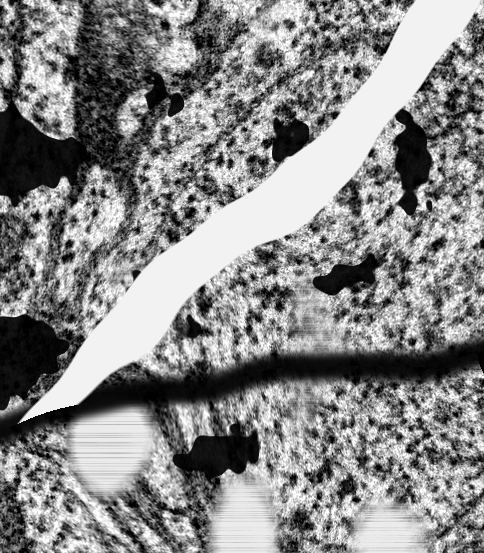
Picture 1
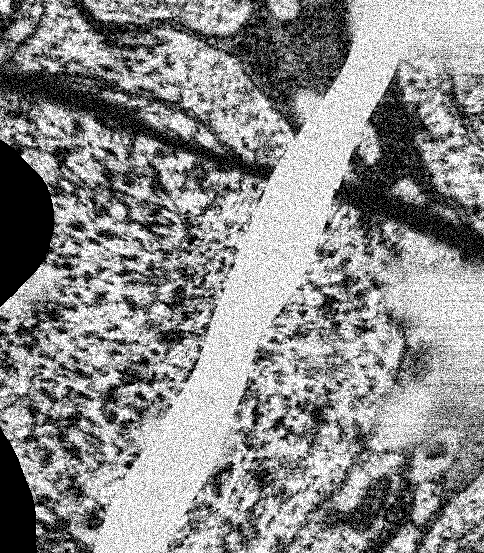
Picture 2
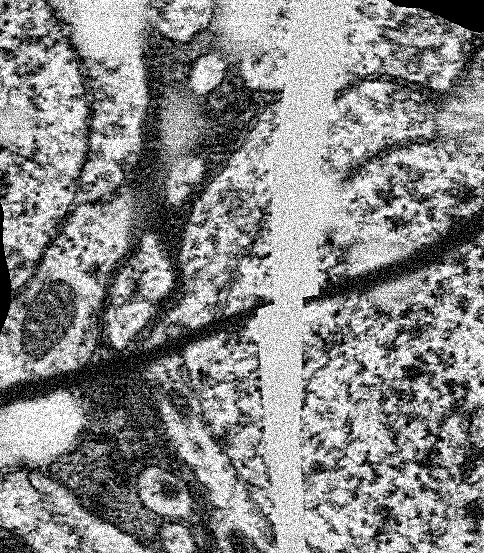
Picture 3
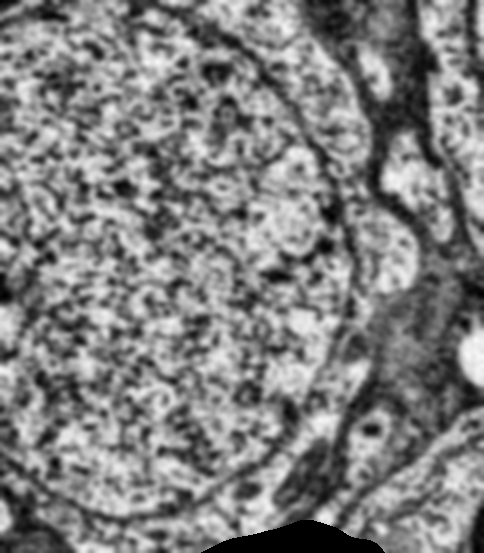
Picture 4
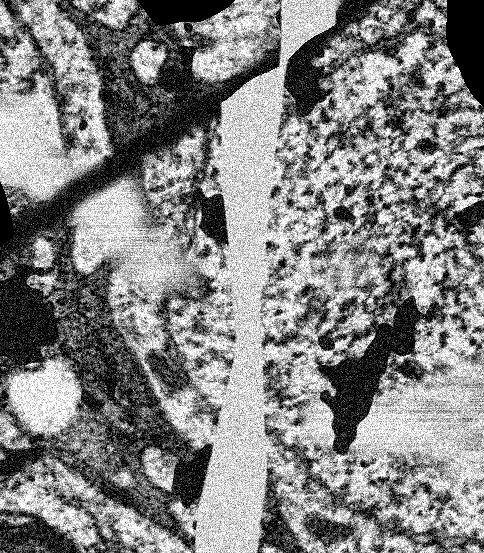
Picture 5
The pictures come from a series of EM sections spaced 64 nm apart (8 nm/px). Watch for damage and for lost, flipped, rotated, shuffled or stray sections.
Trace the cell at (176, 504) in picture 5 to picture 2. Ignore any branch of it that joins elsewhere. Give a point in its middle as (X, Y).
(427, 498)

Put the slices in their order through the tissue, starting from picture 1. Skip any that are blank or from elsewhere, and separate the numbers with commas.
1, 4, 2, 3, 5

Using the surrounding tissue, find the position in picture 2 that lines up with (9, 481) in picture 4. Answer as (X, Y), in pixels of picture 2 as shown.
(47, 543)

